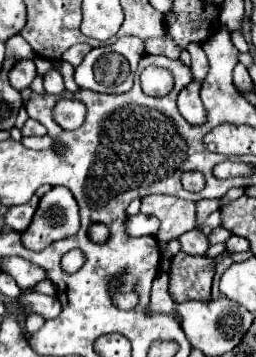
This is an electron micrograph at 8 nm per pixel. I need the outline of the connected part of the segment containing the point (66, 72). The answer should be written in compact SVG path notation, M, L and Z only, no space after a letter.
M62 61L62 65L60 65L60 73L64 75L64 85L66 85L66 89L68 91L78 91L78 85L74 83L74 67L70 65L70 63L64 63Z

